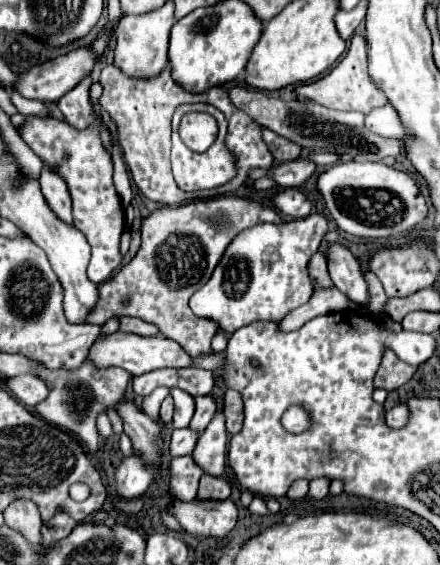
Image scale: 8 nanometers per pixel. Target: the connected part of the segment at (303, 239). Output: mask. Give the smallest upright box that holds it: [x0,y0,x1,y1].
[191,214,329,334]

